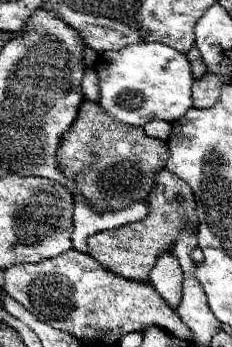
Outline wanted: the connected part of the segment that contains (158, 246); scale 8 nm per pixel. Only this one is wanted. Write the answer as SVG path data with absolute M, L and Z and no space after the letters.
M162 170L160 174L156 174L156 186L148 196L148 206L150 206L148 218L120 226L116 230L104 230L88 238L92 258L96 258L106 270L136 282L148 282L148 274L152 272L156 258L160 258L160 252L170 252L176 238L184 230L190 232L198 230L192 188L182 178L176 178L170 170Z

